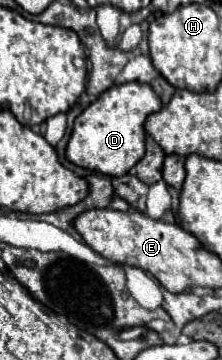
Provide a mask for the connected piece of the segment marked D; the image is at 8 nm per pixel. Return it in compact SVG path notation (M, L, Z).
M135 81L107 89L107 93L101 93L97 101L93 101L75 119L67 145L67 159L77 167L99 171L109 177L121 177L129 173L145 153L145 119L159 109L159 97L145 83Z

